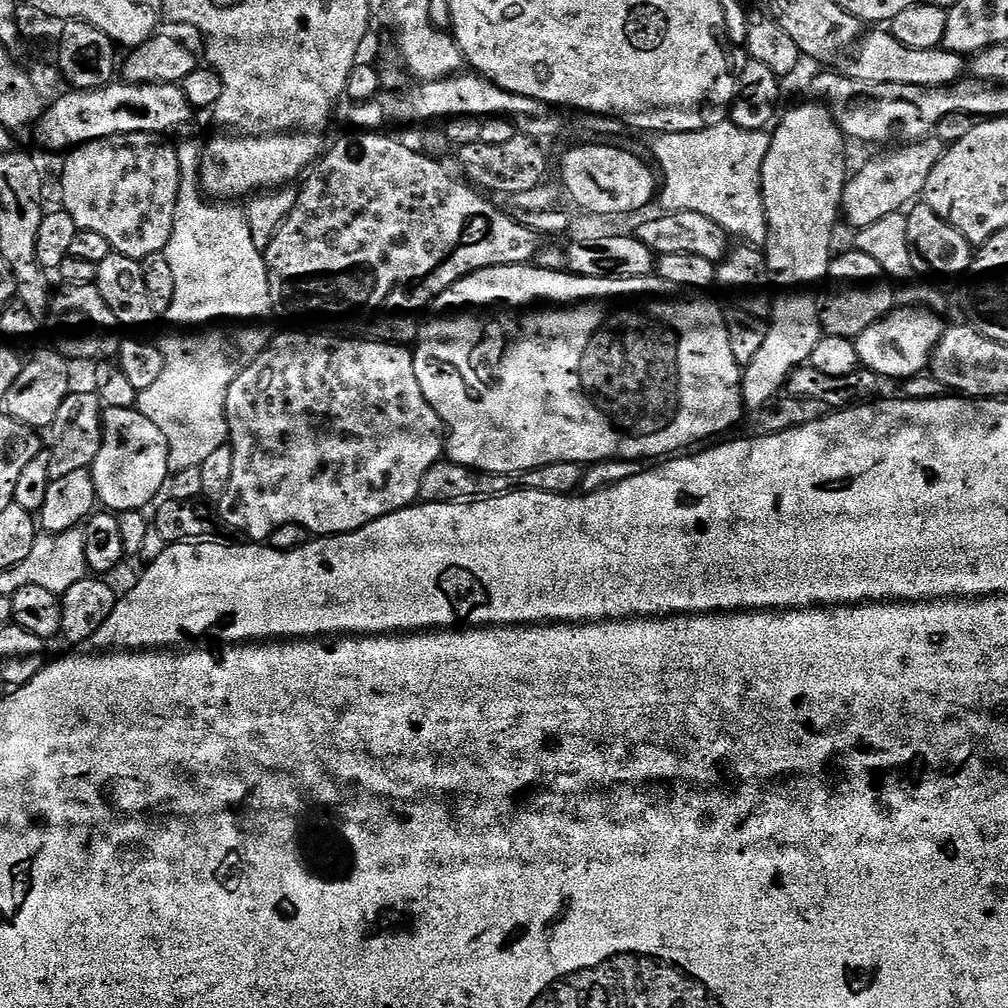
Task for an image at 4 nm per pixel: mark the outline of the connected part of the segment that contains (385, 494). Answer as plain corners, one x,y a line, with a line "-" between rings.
300,330
292,331
296,332
288,332
285,336
277,335
271,345
265,348
263,354
250,367
242,370
242,374
238,374
236,381
228,387
228,401
224,407
228,417
228,444
234,454
234,471
230,473
230,486
227,494
218,501
218,511
224,523
228,525
233,533
241,532
244,535
241,537
247,538
252,542
267,541
268,536
274,534
274,530
278,530
278,526
286,526
287,524
302,526
309,534
315,534
317,537
341,536
343,532
357,532
362,526
366,526
383,516
389,516
391,512
397,512
403,508
411,508
413,504
420,500
422,478
426,478
426,470
430,470
430,466
437,464
446,452
446,429
444,423
440,420
440,415
432,409
430,402
426,402
426,394
422,394
422,386
418,382
418,374
414,374
414,355
409,349
408,352
404,349
407,347
401,346
396,342
385,342
371,338
341,338
336,334
305,334

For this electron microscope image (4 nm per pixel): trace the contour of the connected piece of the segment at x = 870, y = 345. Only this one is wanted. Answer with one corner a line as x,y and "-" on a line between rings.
900,306
889,312
884,319
855,337
861,365
877,377
889,376
897,382
921,375
929,367
932,351
938,346
946,327
945,321
936,316
939,315
935,311
920,306

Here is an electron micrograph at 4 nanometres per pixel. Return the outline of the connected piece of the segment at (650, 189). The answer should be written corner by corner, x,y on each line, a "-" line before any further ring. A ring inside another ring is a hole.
592,143
596,144
584,144
565,154
564,165
560,168
560,176
564,179
563,191
572,195
578,207
596,216
624,216
627,212
642,211
656,192
657,177
653,169
648,169
634,153
611,148
608,145
611,143

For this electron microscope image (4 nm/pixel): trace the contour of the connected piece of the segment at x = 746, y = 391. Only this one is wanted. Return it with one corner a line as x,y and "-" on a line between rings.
788,292
785,296
777,295
774,300
774,307
770,313
770,323
766,342
762,342
762,347
758,349
758,355
754,357
754,362
750,362
742,372
742,395
744,397
745,409
755,410
766,406
766,402
776,399
785,391
786,385
792,371
796,368
803,368
808,364
810,354
814,354
814,346
818,346
822,335
822,308
808,292

